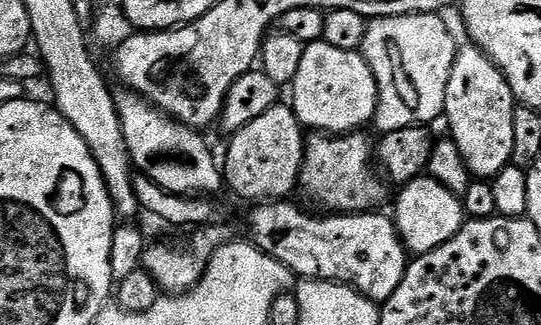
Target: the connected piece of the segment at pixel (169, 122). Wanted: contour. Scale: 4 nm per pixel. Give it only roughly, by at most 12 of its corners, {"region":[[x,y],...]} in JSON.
{"region":[[136,92],[114,101],[130,162],[174,196],[224,188],[205,135]]}

